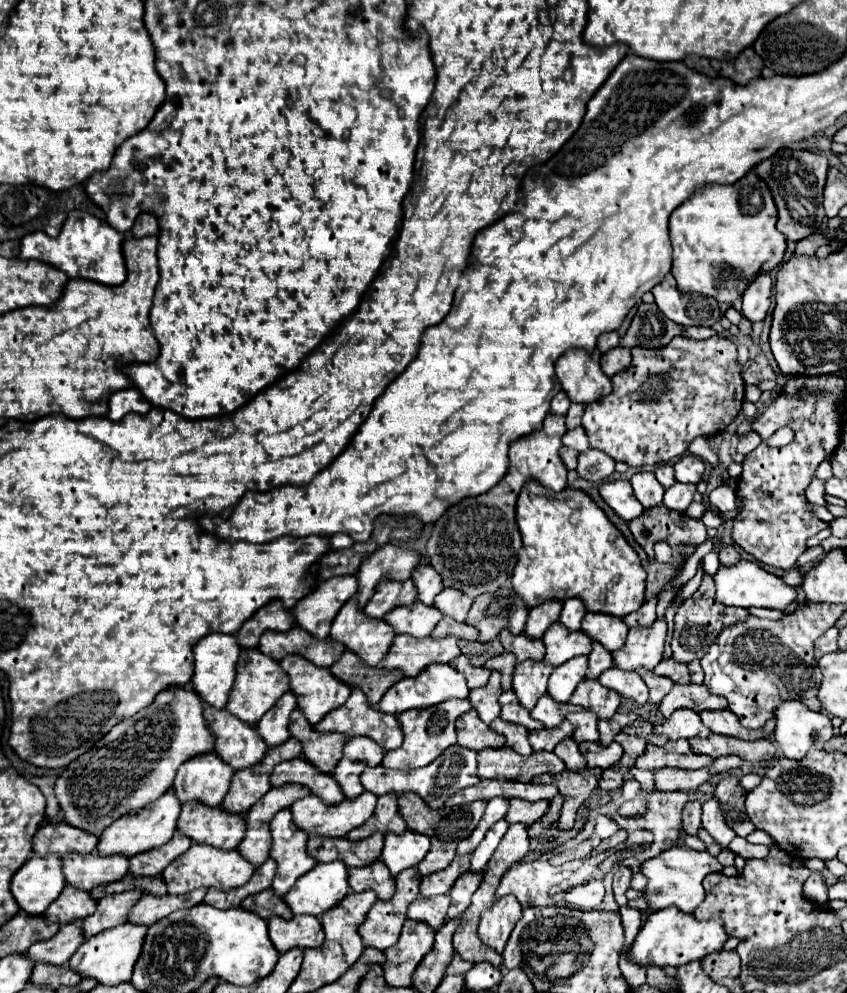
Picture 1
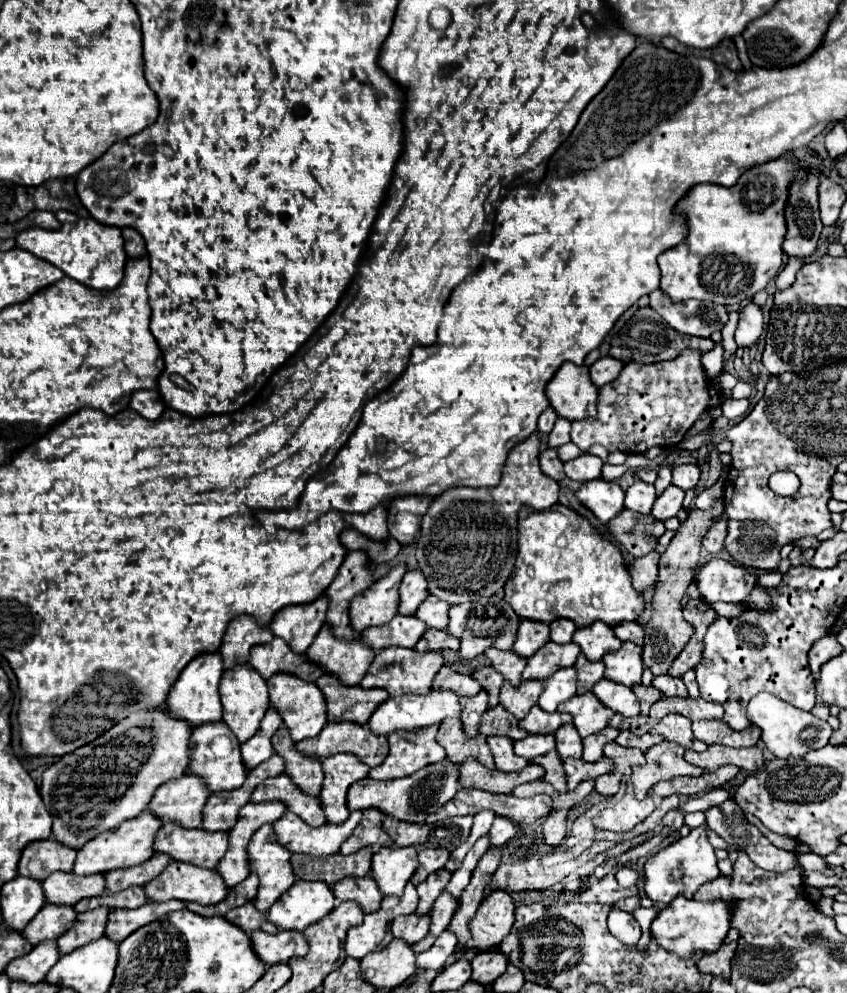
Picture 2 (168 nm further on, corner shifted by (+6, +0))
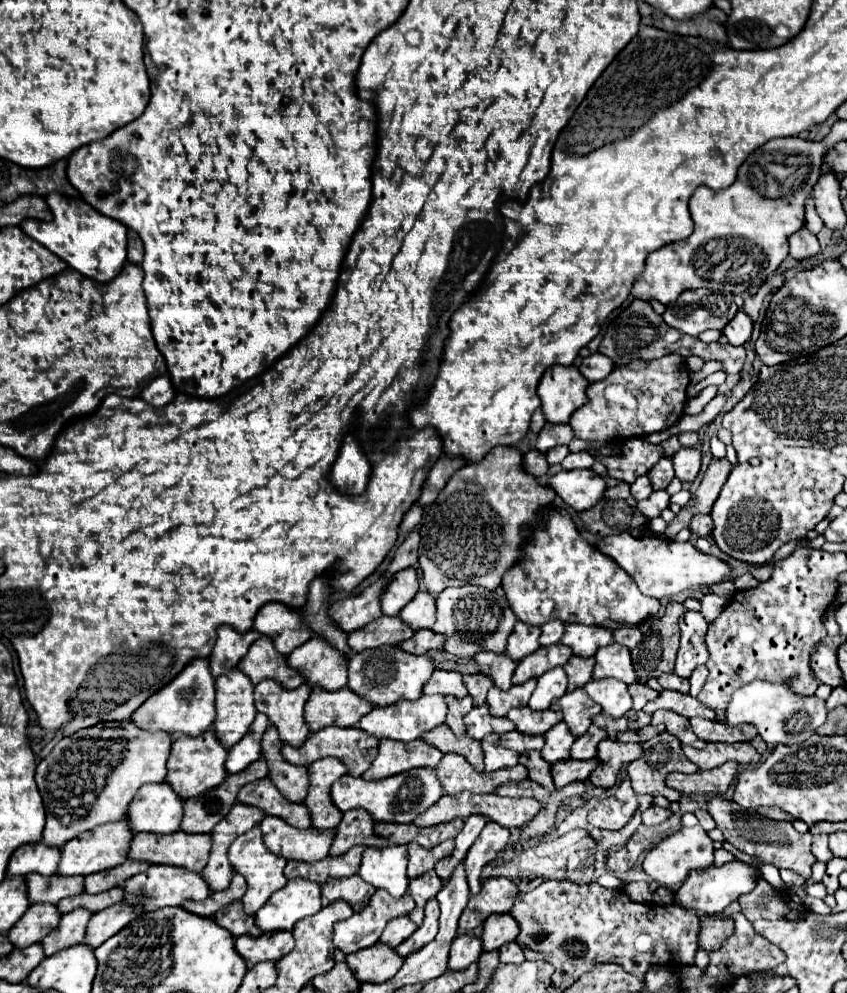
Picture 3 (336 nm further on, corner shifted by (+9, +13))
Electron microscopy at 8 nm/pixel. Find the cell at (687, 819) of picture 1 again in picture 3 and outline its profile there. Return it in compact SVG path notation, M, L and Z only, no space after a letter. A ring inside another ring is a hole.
M651 805L651 807L643 813L643 823L645 823L645 825L659 825L659 823L663 823L663 821L669 819L669 817L671 817L671 811L669 811L669 809Z

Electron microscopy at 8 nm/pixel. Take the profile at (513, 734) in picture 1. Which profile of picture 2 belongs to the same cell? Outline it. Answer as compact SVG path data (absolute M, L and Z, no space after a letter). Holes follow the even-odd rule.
M490 736L488 746L496 764L496 770L500 772L520 772L526 768L528 760L522 756L516 756L512 750L512 740L506 740L504 736Z

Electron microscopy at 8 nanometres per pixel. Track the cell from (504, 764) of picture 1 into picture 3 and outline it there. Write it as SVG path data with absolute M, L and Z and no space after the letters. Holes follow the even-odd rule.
M447 753L437 765L437 775L443 785L443 793L447 795L457 795L461 791L493 793L501 783L527 779L527 767L519 763L509 769L479 773L475 767L471 767L471 763L467 763L467 759L463 759L463 755Z

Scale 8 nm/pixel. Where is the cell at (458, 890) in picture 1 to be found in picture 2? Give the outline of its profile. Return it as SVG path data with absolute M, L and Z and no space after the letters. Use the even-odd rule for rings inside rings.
M442 892L442 894L438 896L438 900L434 902L432 912L430 912L430 920L432 920L432 922L430 922L428 936L422 938L420 942L416 942L416 944L412 946L416 954L420 954L420 952L424 952L426 948L430 948L430 946L434 944L436 936L438 936L444 928L448 928L452 916L454 916L454 912L456 912L456 906L458 906L456 900L454 900L448 892Z

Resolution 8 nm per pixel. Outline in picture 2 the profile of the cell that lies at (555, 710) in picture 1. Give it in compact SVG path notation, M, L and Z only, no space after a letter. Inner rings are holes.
M534 706L528 716L520 722L520 728L524 728L528 734L554 734L564 724L570 724L570 714L544 712Z

